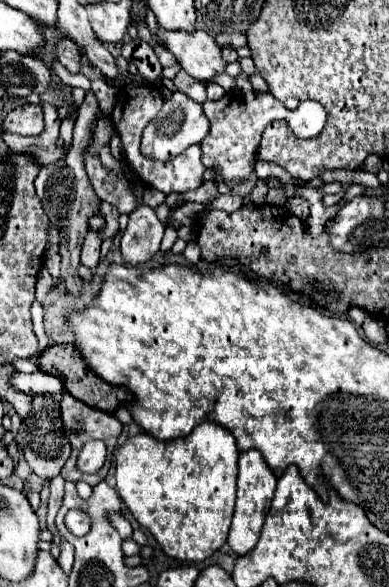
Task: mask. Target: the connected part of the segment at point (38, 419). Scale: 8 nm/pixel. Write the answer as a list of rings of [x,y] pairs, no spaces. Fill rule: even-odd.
[[[34,396],[32,398],[32,410],[28,418],[20,422],[20,428],[16,432],[16,444],[22,450],[26,462],[30,464],[32,472],[42,476],[42,478],[54,478],[60,474],[64,462],[68,460],[72,448],[70,442],[66,440],[64,428],[62,428],[62,416],[58,408],[58,400],[52,400],[48,396]]]

